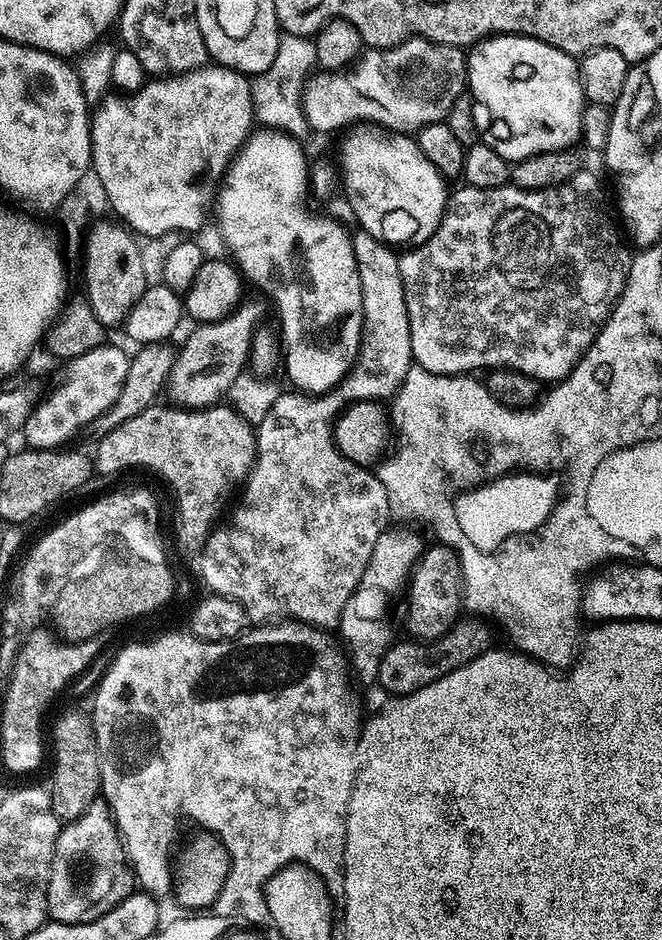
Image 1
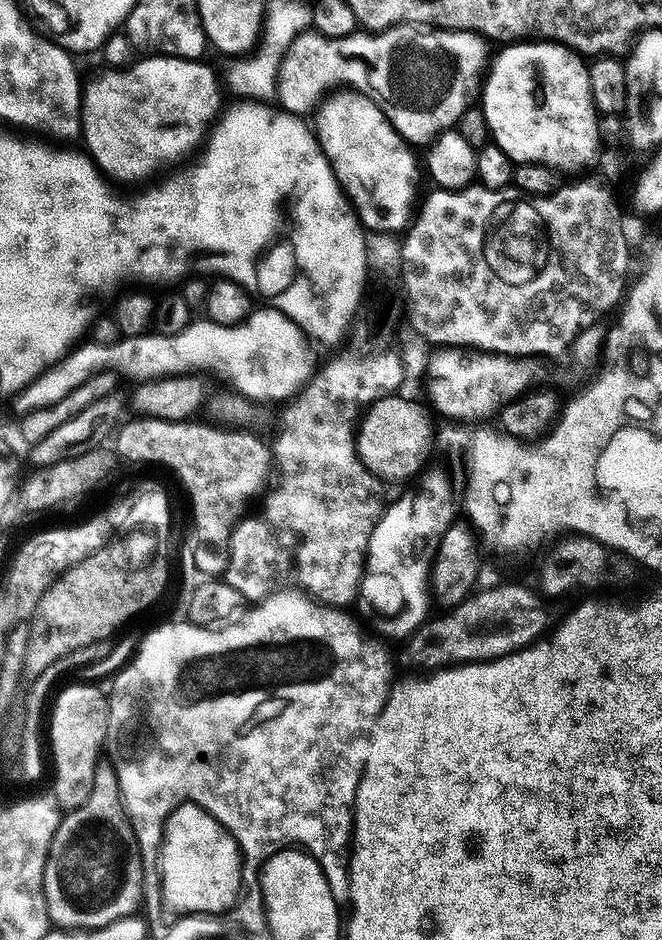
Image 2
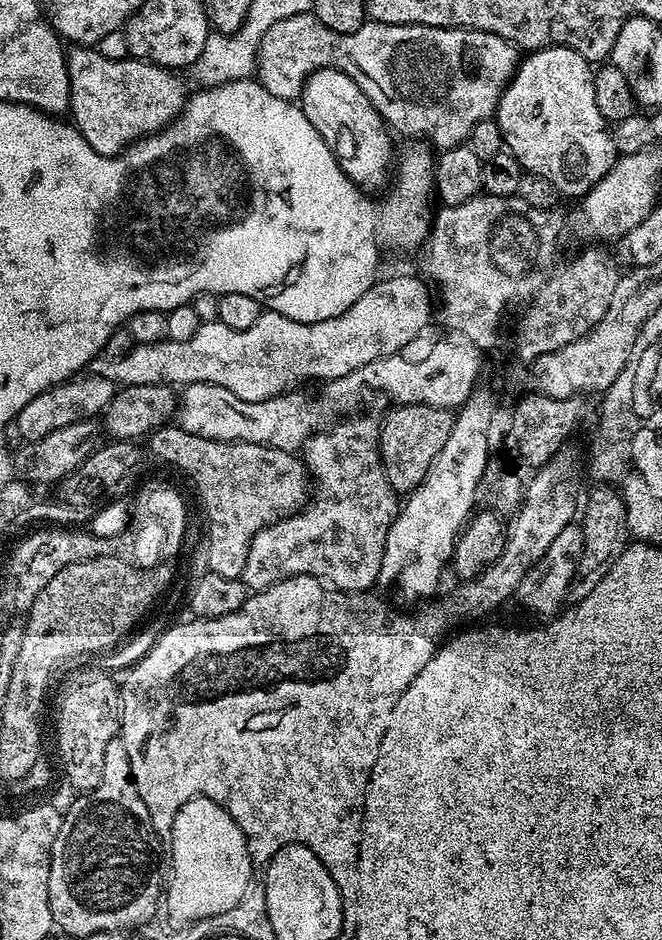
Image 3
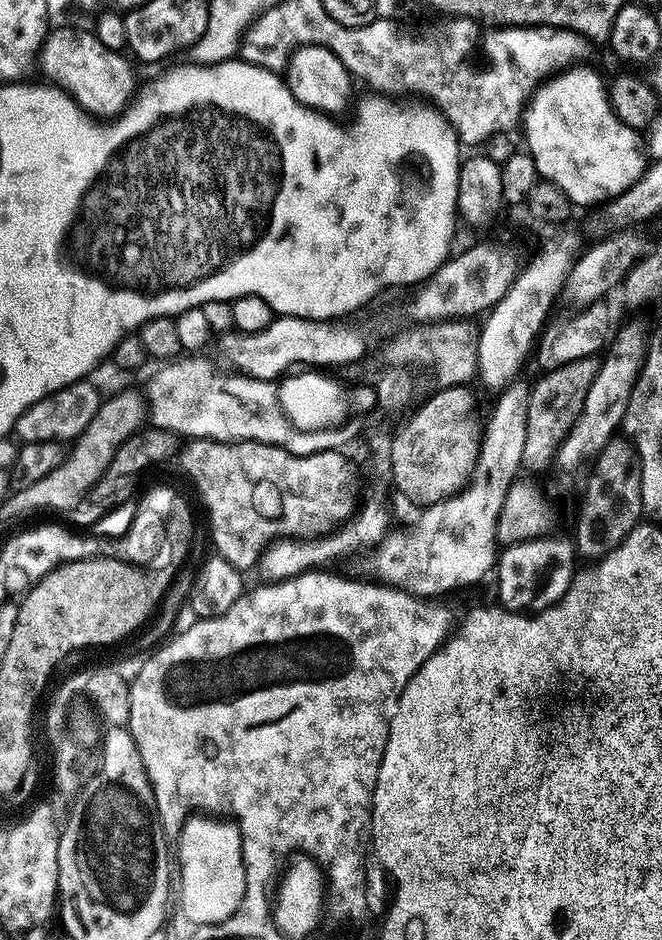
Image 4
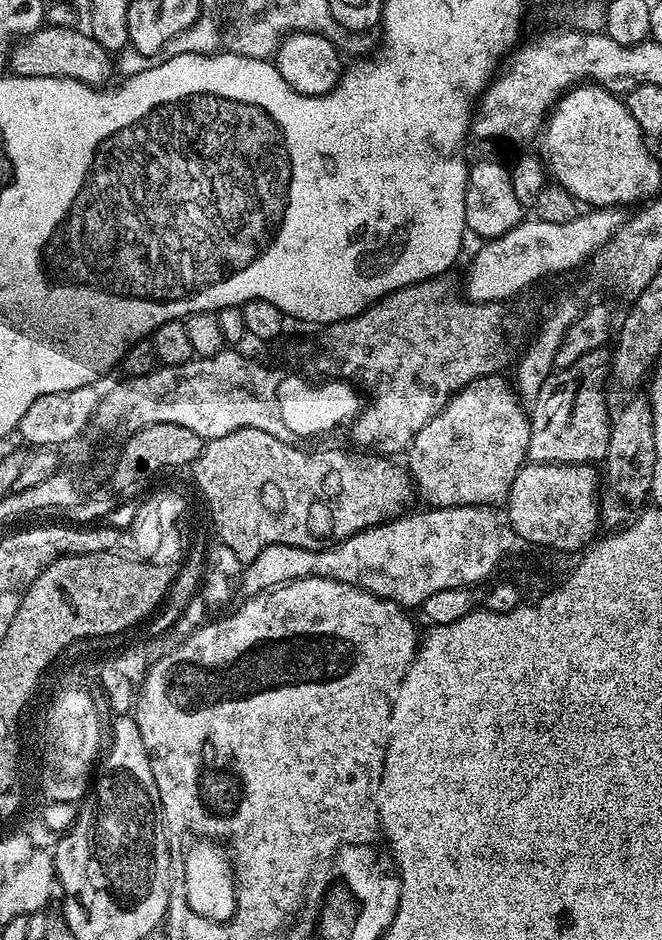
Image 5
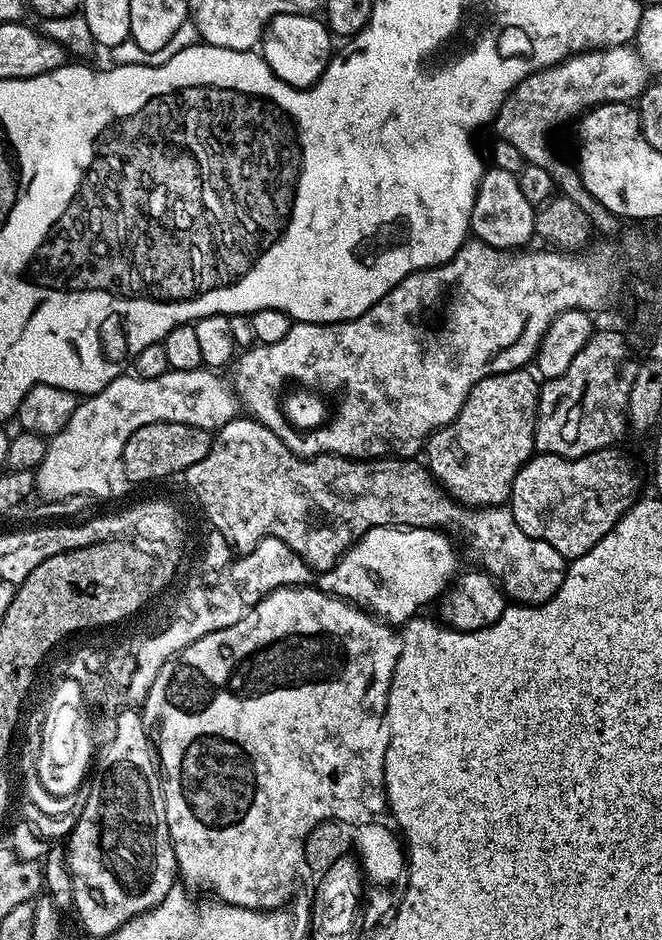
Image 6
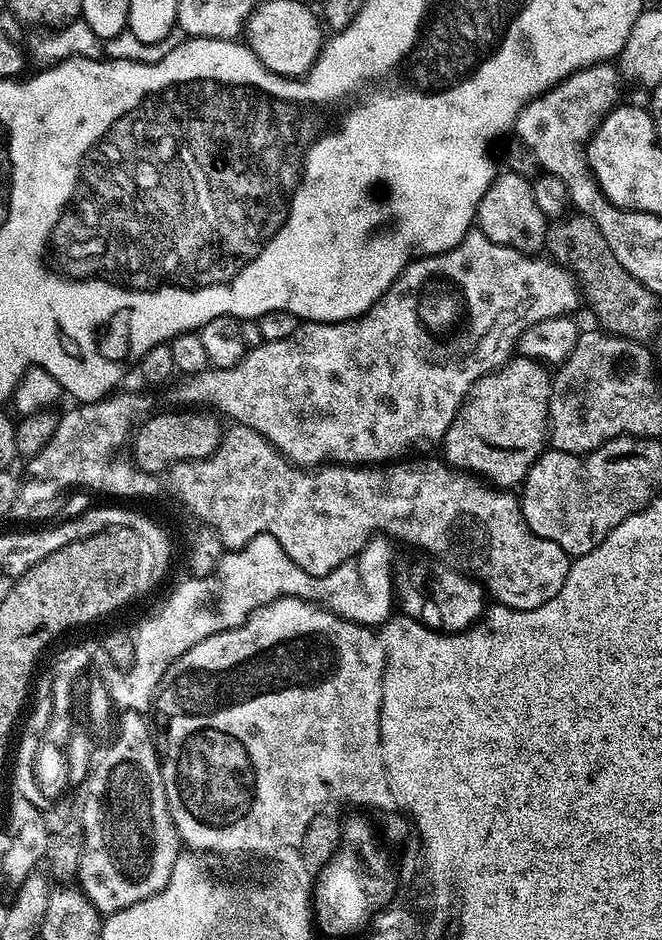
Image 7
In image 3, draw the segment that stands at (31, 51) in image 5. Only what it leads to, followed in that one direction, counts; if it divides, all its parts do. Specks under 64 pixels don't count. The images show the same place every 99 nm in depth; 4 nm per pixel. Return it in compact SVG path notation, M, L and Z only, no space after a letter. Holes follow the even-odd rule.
M92 46L69 47L66 63L71 119L86 142L103 156L119 156L128 145L171 124L184 108L186 91L179 75L157 64L135 58L111 60Z

